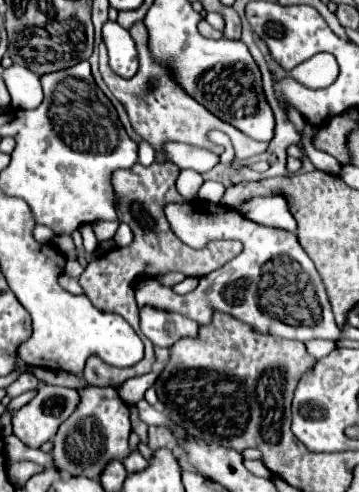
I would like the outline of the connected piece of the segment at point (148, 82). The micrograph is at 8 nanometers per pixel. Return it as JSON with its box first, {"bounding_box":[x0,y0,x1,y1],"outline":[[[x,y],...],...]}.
{"bounding_box":[100,21,268,159],"outline":[[[144,21],[134,23],[130,27],[130,35],[132,35],[132,39],[134,39],[134,43],[138,47],[138,55],[140,55],[140,69],[138,69],[138,73],[132,79],[124,79],[124,77],[116,75],[110,69],[110,65],[108,65],[108,55],[106,55],[104,47],[100,49],[100,73],[102,73],[102,79],[108,85],[108,89],[114,93],[114,97],[126,107],[128,117],[132,121],[132,127],[136,129],[136,133],[144,141],[148,141],[154,149],[160,149],[166,141],[192,143],[192,145],[200,145],[200,147],[206,147],[206,149],[222,155],[224,147],[214,145],[208,139],[208,133],[212,129],[218,129],[218,131],[224,131],[230,137],[234,149],[236,149],[236,157],[238,159],[248,159],[248,157],[260,155],[260,153],[264,153],[268,149],[268,143],[254,141],[248,135],[244,135],[242,131],[238,131],[236,127],[232,127],[230,123],[226,123],[222,119],[216,119],[216,115],[212,115],[196,99],[192,99],[178,85],[178,81],[166,81],[166,67],[156,63],[152,53],[150,53],[150,49],[148,49],[148,31],[146,31]]]}

